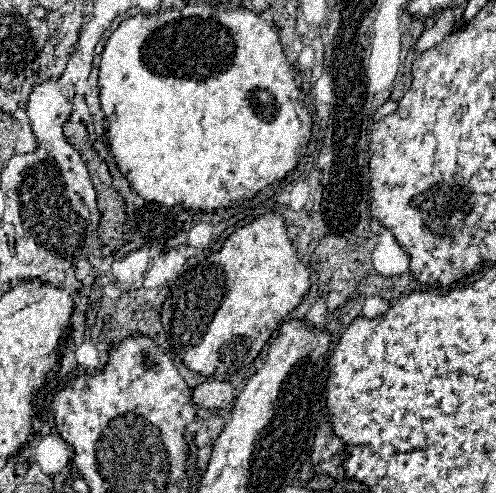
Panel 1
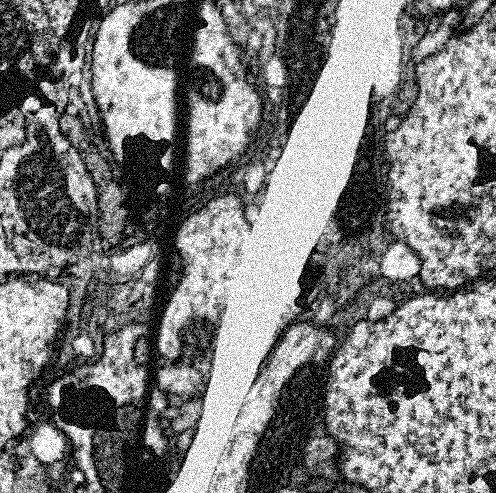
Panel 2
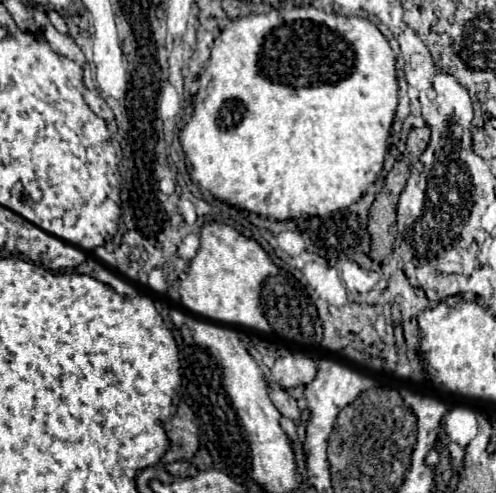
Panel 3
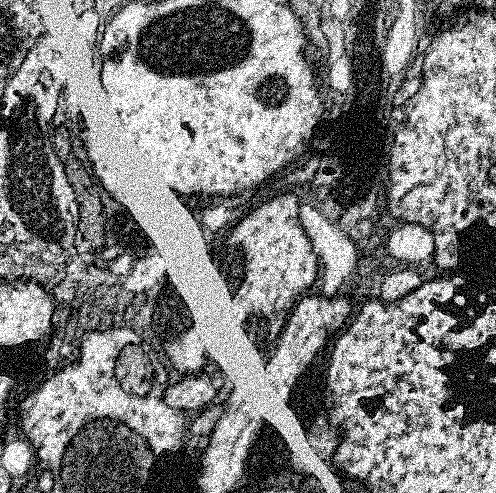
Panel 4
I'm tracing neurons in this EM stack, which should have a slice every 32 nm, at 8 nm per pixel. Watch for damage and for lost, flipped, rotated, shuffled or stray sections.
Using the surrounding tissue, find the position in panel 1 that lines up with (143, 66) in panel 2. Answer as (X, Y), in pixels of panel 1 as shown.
(151, 76)

